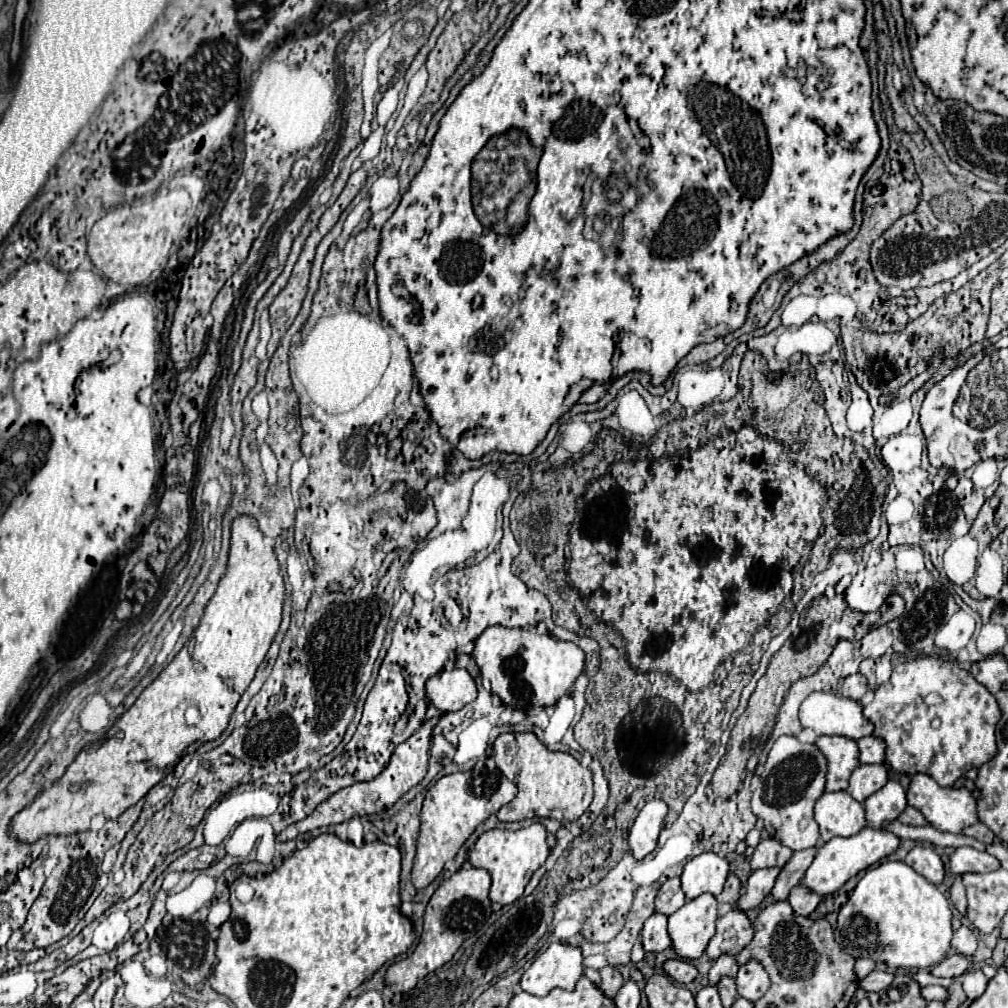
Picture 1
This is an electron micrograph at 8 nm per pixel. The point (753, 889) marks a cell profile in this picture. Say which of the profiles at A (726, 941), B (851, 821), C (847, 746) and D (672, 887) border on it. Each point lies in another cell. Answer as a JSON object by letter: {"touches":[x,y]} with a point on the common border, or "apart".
{"A":{"touches":[739,909]},"B":"apart","C":"apart","D":"apart"}

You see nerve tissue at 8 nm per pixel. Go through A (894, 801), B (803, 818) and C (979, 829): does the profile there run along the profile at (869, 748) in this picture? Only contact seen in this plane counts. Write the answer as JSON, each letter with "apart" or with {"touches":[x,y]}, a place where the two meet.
{"A":"apart","B":"apart","C":"apart"}

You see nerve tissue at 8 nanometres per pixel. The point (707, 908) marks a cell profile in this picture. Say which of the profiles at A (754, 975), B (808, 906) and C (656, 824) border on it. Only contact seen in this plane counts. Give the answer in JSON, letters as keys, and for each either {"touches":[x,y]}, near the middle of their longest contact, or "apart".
{"A":"apart","B":"apart","C":"apart"}

